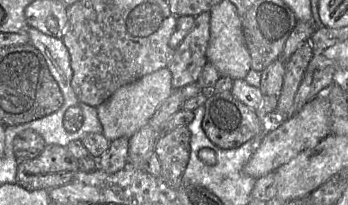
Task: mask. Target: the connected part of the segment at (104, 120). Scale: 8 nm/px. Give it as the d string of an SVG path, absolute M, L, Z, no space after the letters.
M165 67L117 89L97 108L98 118L103 127L103 135L113 141L120 137L128 139L143 126L149 124L160 105L172 93L172 74Z

